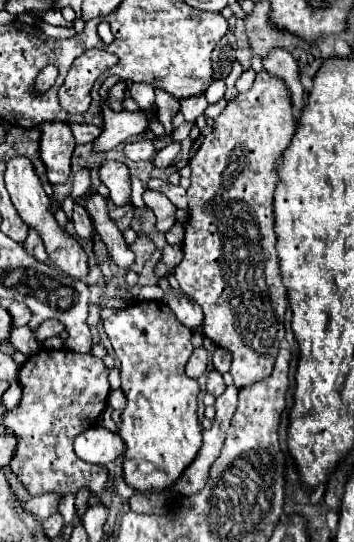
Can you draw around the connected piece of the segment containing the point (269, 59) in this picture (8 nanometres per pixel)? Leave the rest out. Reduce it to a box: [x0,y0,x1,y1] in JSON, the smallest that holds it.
[262,48,304,112]

